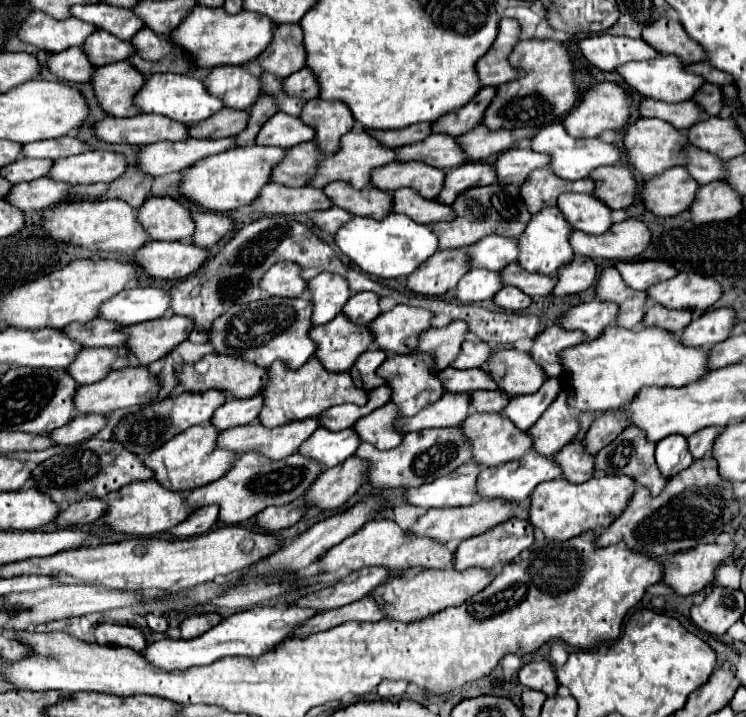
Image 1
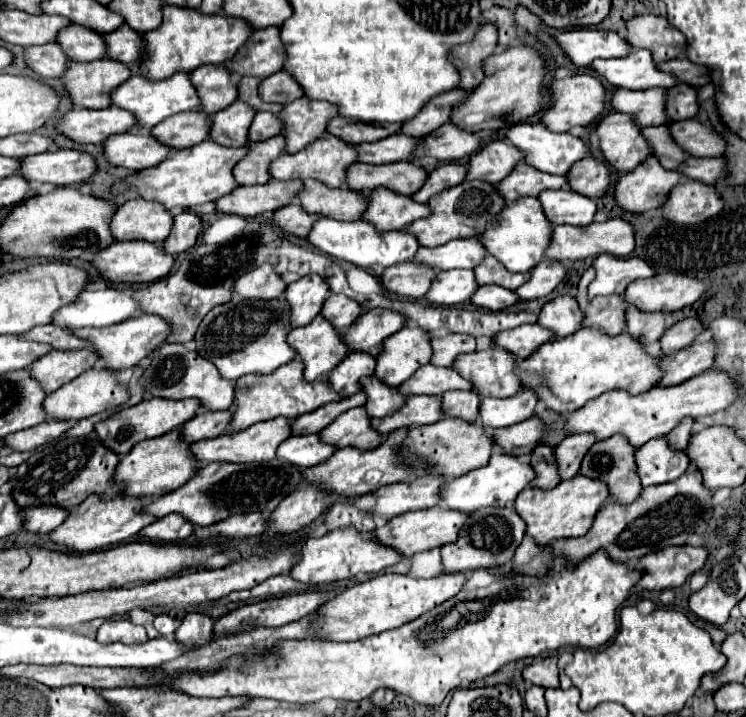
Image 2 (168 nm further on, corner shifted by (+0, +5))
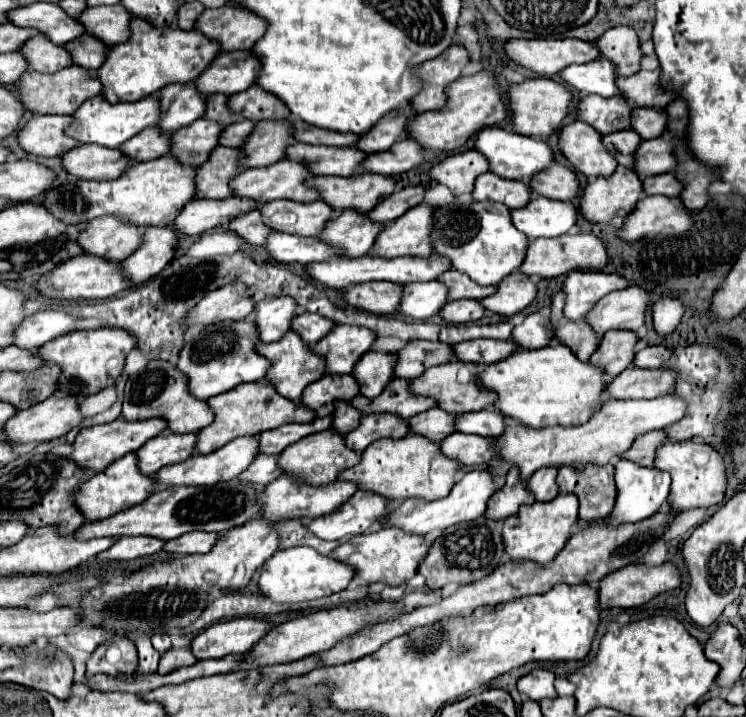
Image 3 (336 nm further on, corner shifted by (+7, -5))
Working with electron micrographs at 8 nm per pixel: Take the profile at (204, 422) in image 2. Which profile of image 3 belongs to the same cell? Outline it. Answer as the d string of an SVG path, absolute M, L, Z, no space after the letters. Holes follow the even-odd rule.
M161 432L151 438L141 450L137 450L137 468L147 476L155 474L163 466L177 464L195 452L195 434L169 434Z

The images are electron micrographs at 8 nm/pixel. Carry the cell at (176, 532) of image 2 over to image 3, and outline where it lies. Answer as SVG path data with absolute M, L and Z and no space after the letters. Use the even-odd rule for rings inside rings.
M125 536L119 538L109 550L101 552L97 560L133 560L141 556L151 556L163 548L163 540L145 536Z

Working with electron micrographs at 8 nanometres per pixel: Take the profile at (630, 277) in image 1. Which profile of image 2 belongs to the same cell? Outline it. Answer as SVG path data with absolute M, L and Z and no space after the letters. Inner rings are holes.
M598 256L592 264L596 268L596 278L588 286L588 294L594 296L610 296L610 294L622 294L624 288L632 280L638 278L650 278L656 274L656 270L642 258L618 258L618 256Z

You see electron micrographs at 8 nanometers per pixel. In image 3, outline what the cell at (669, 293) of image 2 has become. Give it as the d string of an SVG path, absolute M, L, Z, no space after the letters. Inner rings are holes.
M627 286L611 292L585 314L585 322L595 334L609 330L639 330L645 324L645 310L649 306L649 294L639 286Z

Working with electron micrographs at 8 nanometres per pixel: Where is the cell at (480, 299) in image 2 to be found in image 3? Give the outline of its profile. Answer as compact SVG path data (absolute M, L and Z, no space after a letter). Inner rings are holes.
M453 300L441 308L441 318L449 324L467 324L483 316L485 308L477 300Z

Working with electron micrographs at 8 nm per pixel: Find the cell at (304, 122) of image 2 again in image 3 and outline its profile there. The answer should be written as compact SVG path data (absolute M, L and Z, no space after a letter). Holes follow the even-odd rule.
M281 120L281 122L259 122L253 128L253 134L249 134L249 138L245 140L245 146L241 146L239 150L245 150L245 158L241 158L241 170L245 168L253 168L253 166L271 166L275 162L279 162L281 158L285 158L285 148L293 142L293 134L291 134L291 120Z

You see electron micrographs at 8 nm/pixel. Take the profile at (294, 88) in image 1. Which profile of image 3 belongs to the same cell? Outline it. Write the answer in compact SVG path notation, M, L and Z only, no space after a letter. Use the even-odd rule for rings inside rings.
M251 86L243 92L229 96L227 106L231 112L237 112L251 122L287 120L291 116L289 108L285 108L285 104L279 102L279 98L275 98L259 86Z

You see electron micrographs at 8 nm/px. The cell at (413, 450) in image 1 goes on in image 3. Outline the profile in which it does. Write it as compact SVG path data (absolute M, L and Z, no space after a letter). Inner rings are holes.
M281 476L265 486L265 494L261 494L261 502L265 502L265 506L261 506L261 516L269 518L269 522L281 522L291 518L317 518L317 516L335 512L355 492L357 492L357 486L353 482L337 480L327 486L309 486L309 484L295 486L293 478Z

